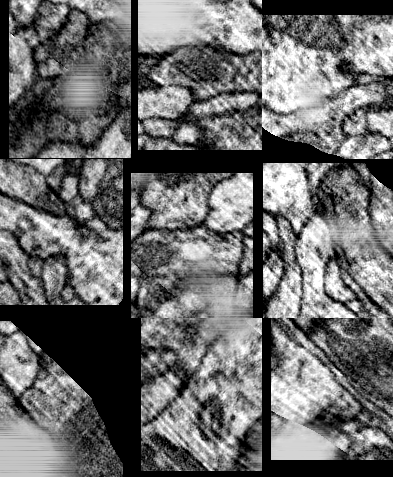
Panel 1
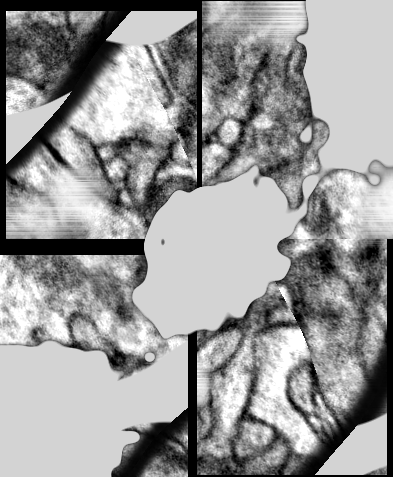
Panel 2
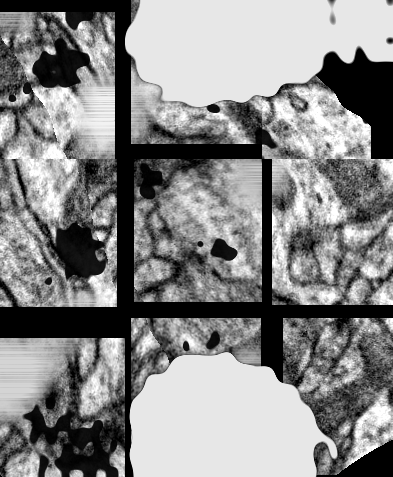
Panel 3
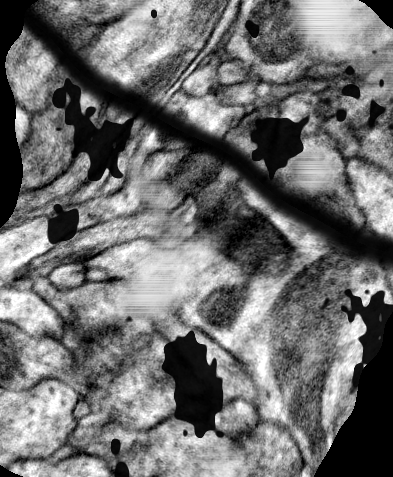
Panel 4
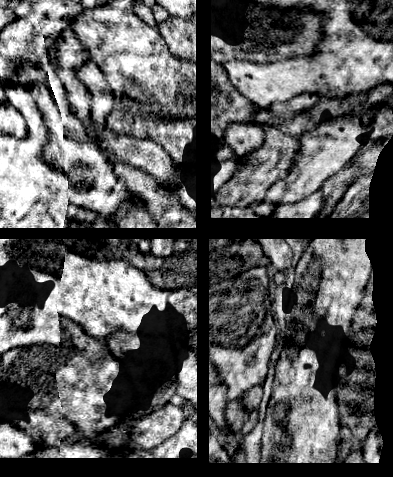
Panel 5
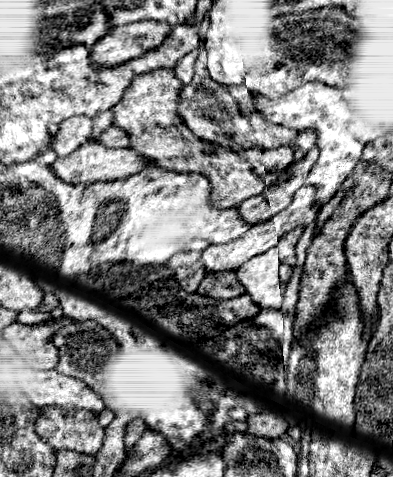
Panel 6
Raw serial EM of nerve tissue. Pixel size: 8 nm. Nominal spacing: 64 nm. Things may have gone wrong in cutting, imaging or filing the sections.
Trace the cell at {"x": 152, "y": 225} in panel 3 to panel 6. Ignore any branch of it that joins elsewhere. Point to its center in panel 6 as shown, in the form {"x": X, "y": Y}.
{"x": 183, "y": 258}

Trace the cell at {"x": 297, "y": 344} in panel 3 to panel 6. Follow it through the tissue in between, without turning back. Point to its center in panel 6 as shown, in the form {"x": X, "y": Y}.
{"x": 207, "y": 109}

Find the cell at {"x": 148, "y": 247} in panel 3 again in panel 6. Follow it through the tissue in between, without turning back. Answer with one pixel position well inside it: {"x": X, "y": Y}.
{"x": 279, "y": 195}

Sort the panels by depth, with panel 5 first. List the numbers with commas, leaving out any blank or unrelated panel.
5, 4, 6, 1, 2, 3

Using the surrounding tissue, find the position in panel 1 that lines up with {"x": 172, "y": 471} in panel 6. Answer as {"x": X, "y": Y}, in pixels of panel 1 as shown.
{"x": 81, "y": 259}

